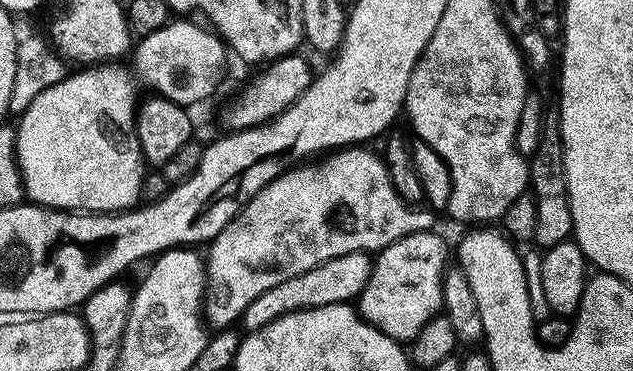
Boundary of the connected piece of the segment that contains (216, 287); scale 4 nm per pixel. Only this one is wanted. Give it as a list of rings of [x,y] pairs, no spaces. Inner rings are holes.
[[[345,147],[339,156],[341,158],[329,155],[318,165],[305,163],[281,173],[267,187],[260,189],[245,204],[244,210],[208,244],[209,251],[204,258],[207,284],[203,319],[212,330],[230,328],[242,318],[246,307],[265,291],[324,261],[349,252],[373,255],[407,235],[428,233],[434,228],[434,210],[428,207],[417,209],[421,207],[404,201],[391,183],[384,160],[378,154],[376,157],[369,147]]]

